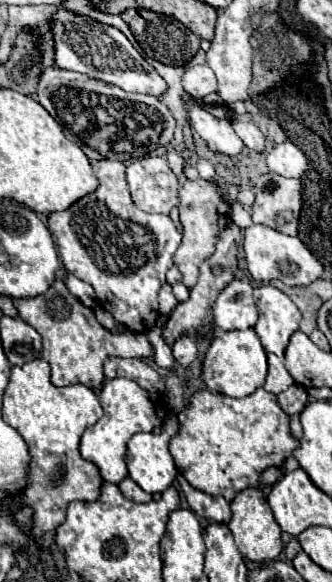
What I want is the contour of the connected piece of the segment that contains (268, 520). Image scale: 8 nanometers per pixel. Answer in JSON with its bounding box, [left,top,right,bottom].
[228,468,282,562]

